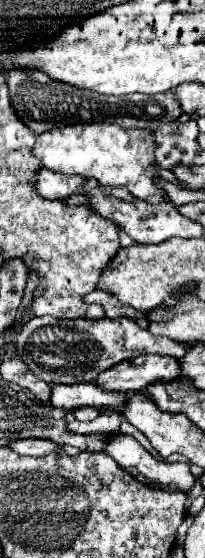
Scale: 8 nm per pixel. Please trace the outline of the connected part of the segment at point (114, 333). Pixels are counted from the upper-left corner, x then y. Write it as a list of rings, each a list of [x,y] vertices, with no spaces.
[[[30,317],[24,325],[22,331],[16,339],[16,351],[20,355],[22,361],[28,363],[28,367],[44,381],[48,383],[94,383],[96,377],[104,371],[110,369],[112,365],[130,359],[130,357],[138,357],[144,353],[160,353],[160,355],[172,355],[176,359],[182,359],[186,349],[184,345],[176,345],[176,341],[172,341],[170,337],[154,337],[152,333],[148,333],[148,329],[140,329],[136,321],[132,321],[130,317],[118,317],[118,319],[110,319],[104,317],[100,321],[92,321],[92,319],[56,319],[56,317]]]

